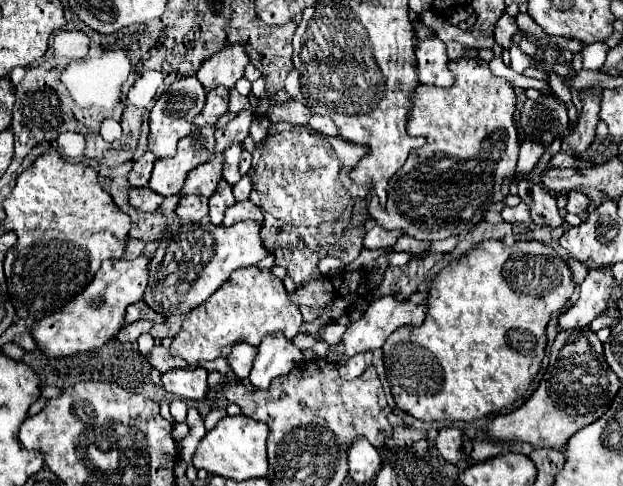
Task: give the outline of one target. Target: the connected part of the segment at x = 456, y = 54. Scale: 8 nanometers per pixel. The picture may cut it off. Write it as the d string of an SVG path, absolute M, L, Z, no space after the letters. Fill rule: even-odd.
M450 42L450 44L446 44L446 48L448 48L448 58L450 60L458 60L458 58L462 58L462 56L476 56L476 52L474 50L464 50L458 42Z

